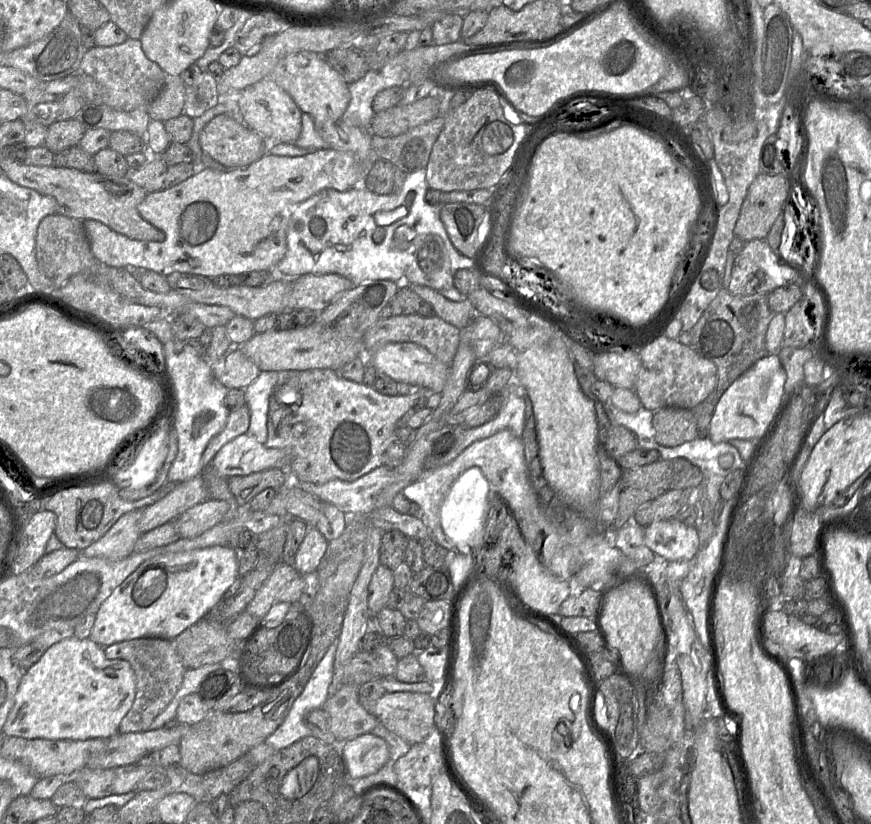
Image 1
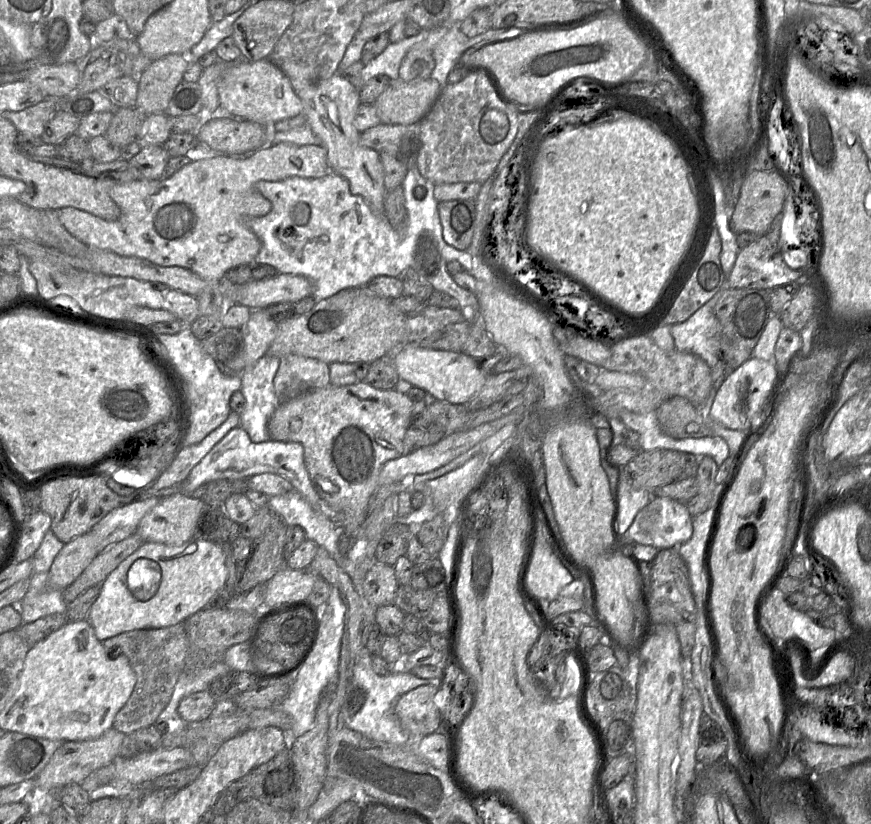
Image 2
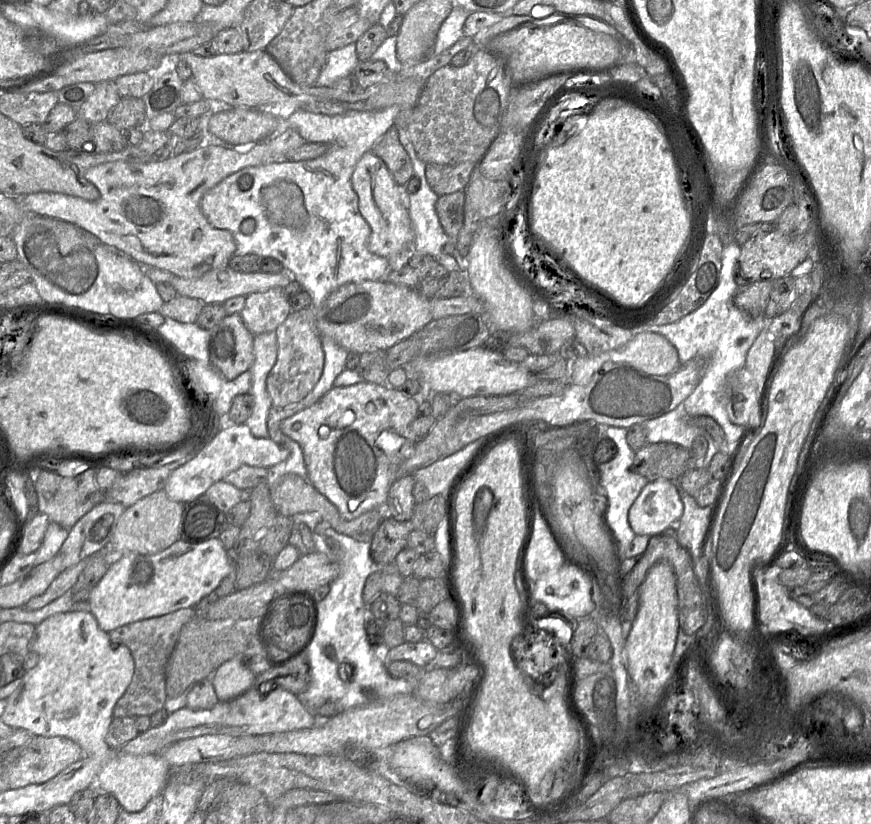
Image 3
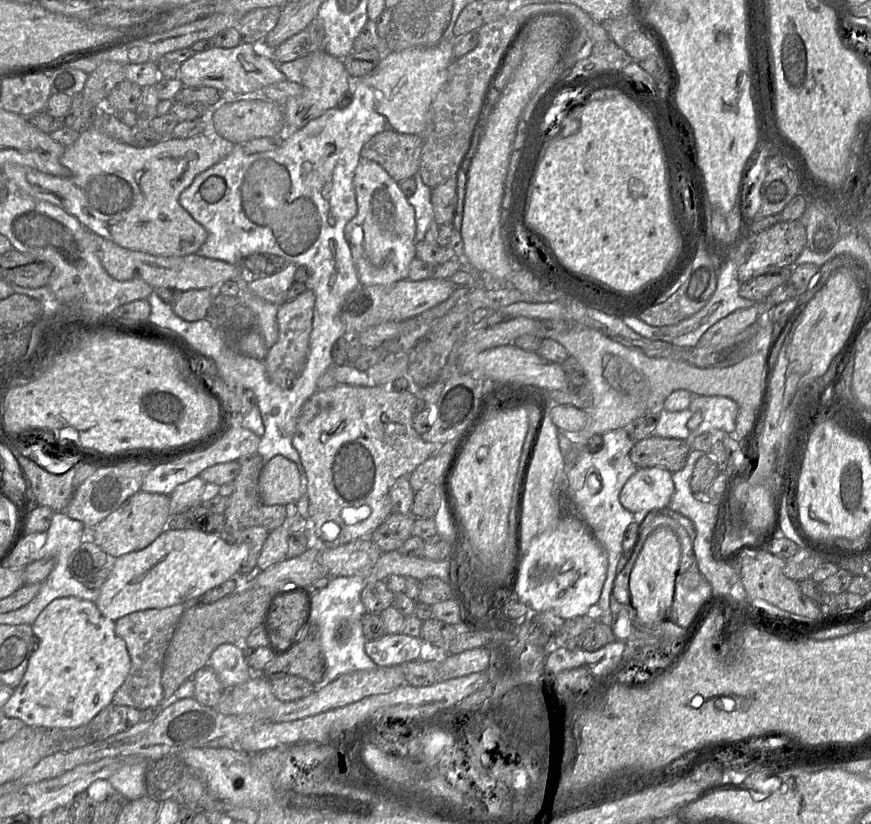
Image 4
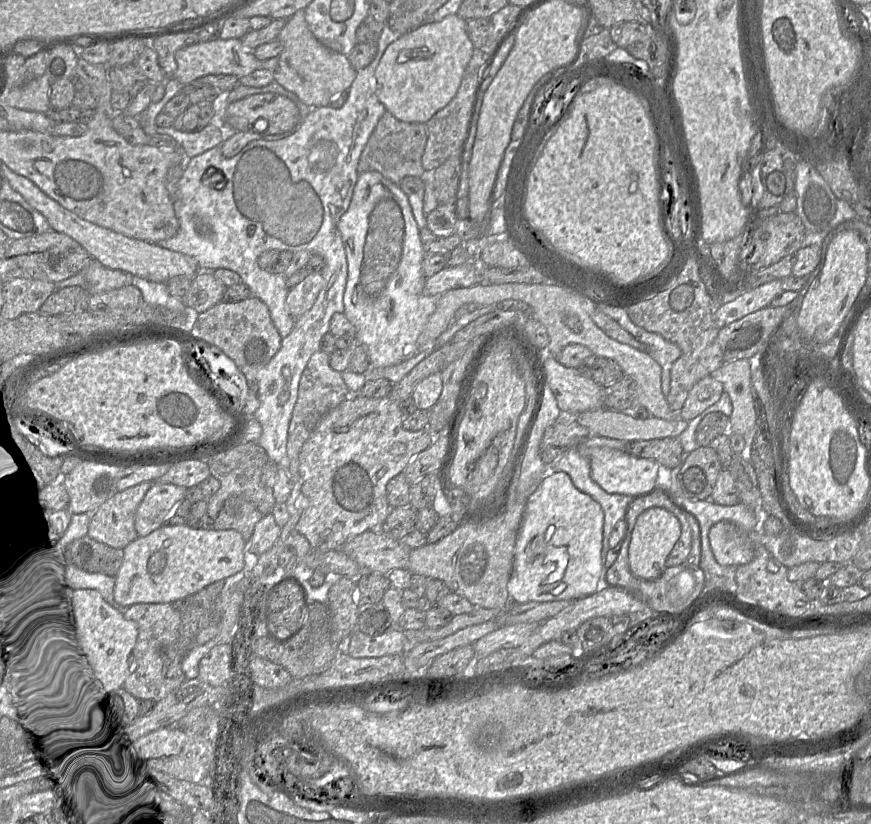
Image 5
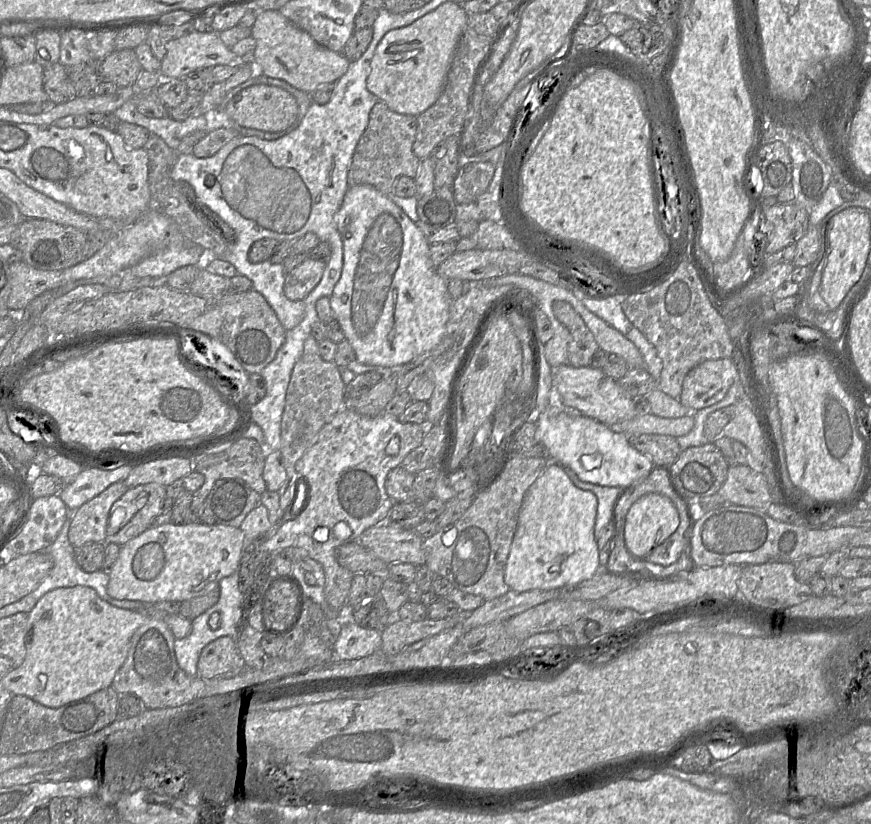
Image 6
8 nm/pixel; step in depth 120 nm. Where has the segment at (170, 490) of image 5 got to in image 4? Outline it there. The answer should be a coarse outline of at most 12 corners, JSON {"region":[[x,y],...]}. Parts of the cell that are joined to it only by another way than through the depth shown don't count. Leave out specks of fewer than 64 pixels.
{"region":[[199,476],[170,495],[170,518],[219,495],[221,486]]}

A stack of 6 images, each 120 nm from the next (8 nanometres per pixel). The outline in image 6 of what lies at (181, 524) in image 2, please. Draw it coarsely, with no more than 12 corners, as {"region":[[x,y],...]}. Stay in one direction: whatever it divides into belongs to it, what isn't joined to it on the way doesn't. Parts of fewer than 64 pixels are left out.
{"region":[[116,482],[70,512],[73,547],[106,543],[110,510],[128,489]]}

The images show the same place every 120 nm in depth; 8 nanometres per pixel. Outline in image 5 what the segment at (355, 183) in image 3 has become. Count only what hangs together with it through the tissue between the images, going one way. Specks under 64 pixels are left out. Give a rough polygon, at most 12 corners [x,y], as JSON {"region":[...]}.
{"region":[[358,175],[337,229],[343,314],[372,367],[436,309],[408,196]]}

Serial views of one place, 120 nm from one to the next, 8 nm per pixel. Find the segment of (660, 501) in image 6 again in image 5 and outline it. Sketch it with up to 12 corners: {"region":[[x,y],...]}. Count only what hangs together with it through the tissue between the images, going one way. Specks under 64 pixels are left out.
{"region":[[670,511],[636,519],[628,548],[633,575],[656,580],[681,536]]}

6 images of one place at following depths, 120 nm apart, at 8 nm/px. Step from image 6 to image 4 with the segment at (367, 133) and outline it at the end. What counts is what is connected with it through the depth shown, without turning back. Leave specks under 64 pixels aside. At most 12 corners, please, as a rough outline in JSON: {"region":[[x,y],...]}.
{"region":[[387,127],[363,146],[400,182],[419,171],[421,135]]}

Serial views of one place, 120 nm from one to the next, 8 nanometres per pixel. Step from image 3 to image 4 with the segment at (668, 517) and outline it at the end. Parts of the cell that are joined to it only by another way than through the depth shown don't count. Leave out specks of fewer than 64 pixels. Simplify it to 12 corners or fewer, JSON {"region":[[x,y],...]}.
{"region":[[639,468],[619,500],[632,514],[666,508],[672,473]]}

